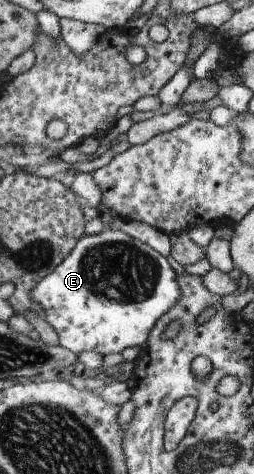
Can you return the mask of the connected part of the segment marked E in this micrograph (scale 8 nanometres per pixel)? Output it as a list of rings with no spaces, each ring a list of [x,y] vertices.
[[[104,226],[98,234],[79,238],[67,257],[33,285],[29,299],[43,310],[45,321],[57,335],[58,345],[76,356],[83,351],[94,351],[104,356],[121,353],[125,347],[143,347],[155,321],[179,299],[179,287],[174,275],[166,257],[149,245],[120,230]]]

